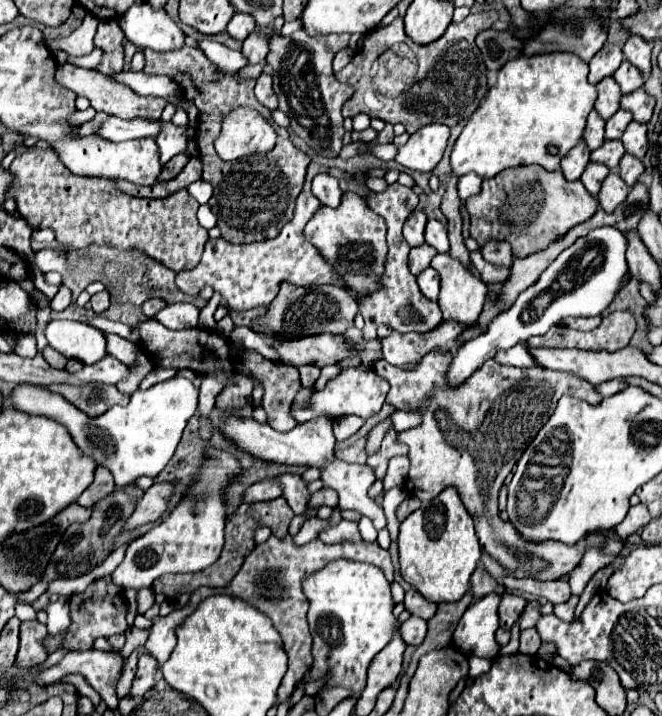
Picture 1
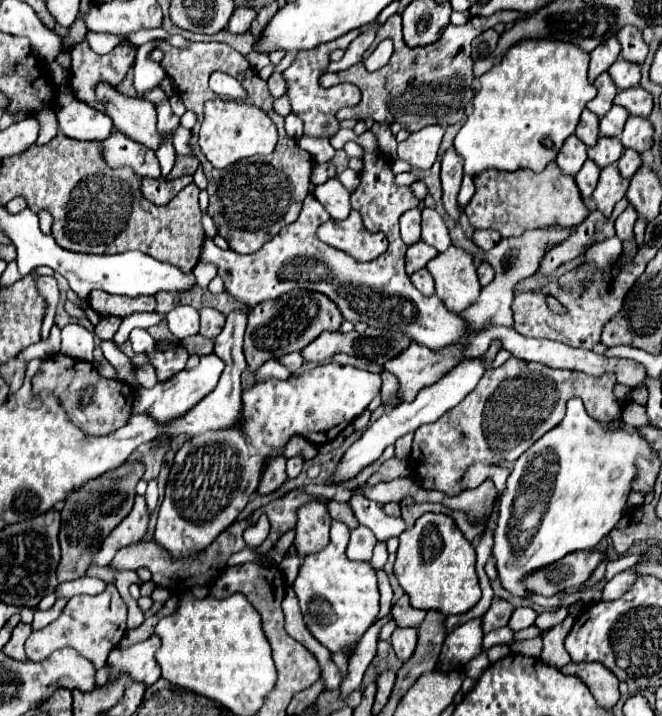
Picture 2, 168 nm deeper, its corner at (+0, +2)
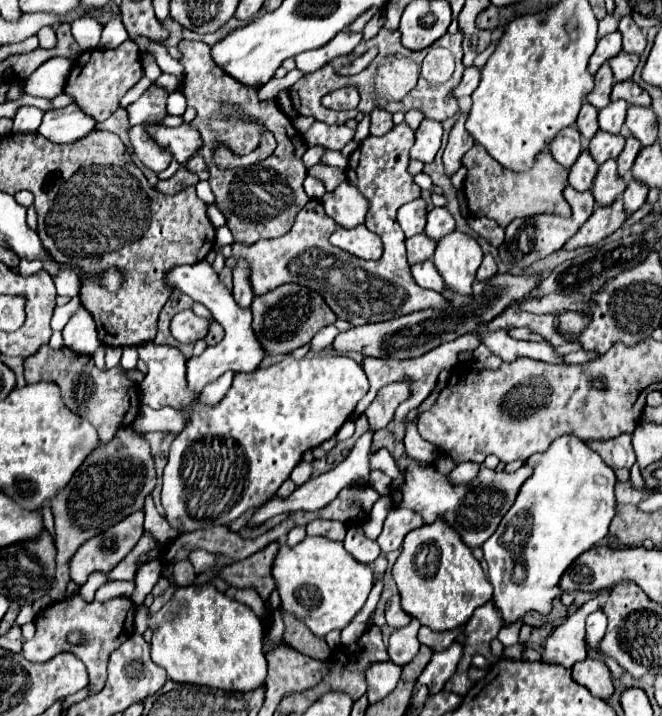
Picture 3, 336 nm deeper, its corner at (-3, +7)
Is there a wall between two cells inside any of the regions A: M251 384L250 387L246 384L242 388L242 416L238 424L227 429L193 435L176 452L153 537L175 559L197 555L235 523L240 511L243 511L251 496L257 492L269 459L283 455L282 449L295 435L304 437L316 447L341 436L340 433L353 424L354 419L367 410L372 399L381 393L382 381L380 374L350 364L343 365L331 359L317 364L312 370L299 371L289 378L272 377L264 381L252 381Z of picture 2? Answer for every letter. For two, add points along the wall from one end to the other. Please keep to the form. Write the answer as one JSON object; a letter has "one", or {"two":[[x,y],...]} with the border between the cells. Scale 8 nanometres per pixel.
{"A":"one"}

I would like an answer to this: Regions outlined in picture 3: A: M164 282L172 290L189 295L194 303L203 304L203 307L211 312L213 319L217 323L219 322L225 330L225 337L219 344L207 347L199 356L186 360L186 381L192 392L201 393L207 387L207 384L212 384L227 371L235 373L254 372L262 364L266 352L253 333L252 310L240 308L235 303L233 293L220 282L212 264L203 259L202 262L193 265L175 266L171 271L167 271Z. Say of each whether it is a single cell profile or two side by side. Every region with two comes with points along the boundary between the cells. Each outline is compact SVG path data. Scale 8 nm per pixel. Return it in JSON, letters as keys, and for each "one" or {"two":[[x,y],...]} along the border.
{"A":"one"}

